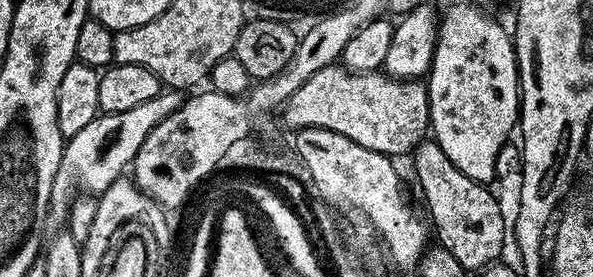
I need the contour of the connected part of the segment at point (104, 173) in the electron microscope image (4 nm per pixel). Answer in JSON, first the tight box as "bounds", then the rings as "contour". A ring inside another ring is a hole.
{"bounds":[46,90,184,229],"contour":[[[160,90],[159,96],[153,101],[145,101],[145,105],[125,109],[125,113],[100,113],[96,119],[89,121],[89,125],[85,125],[85,129],[78,131],[72,139],[66,140],[57,177],[53,177],[51,206],[47,212],[46,226],[59,229],[66,224],[71,201],[80,189],[98,197],[105,189],[109,189],[109,185],[113,185],[113,181],[122,178],[126,172],[123,170],[126,167],[128,170],[134,164],[135,154],[141,149],[148,133],[161,120],[169,117],[169,113],[176,111],[184,100],[184,96],[178,90]]]}

